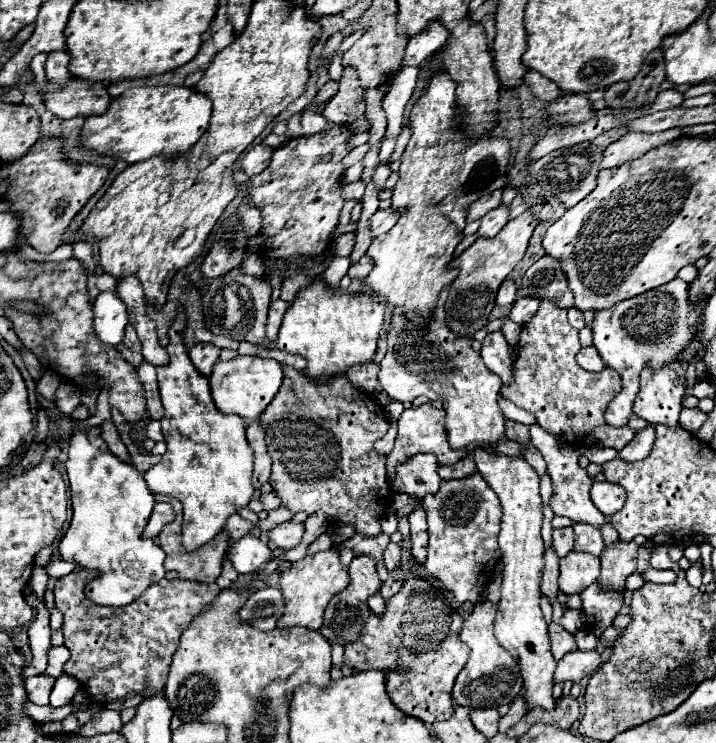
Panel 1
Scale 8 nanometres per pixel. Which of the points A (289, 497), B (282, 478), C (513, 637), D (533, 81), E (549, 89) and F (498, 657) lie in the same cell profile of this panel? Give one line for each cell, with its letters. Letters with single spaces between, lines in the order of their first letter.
A B
C
D E
F

